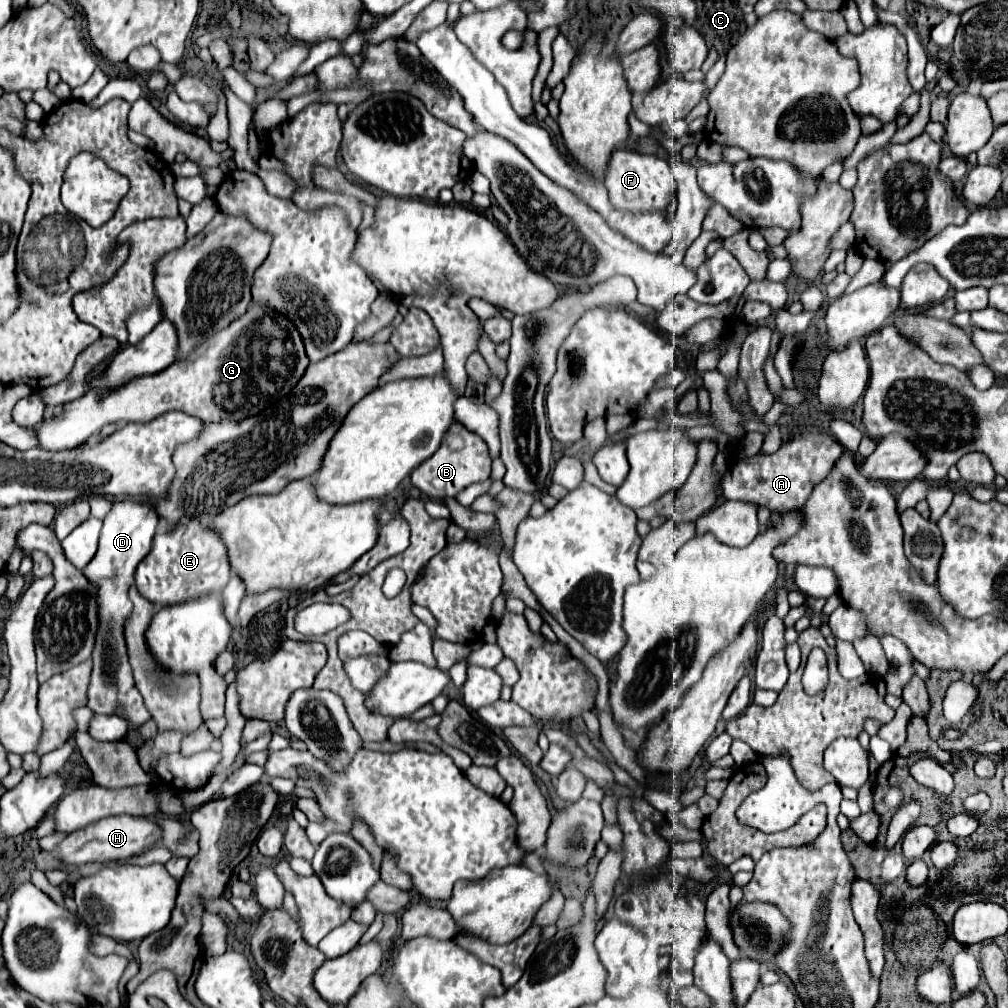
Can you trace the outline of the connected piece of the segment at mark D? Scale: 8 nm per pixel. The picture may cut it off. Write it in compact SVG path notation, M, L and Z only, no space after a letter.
M143 501L113 503L113 509L103 521L99 549L95 557L89 561L89 565L83 569L85 579L95 587L95 593L97 593L97 619L99 619L95 647L91 655L93 671L91 671L91 683L87 689L87 707L93 713L101 713L101 715L113 715L117 709L123 709L123 717L127 717L129 725L133 727L139 727L145 721L149 721L151 715L143 705L141 693L135 689L135 681L133 681L133 673L127 657L127 645L123 637L127 617L133 611L133 603L127 591L133 583L133 573L139 561L151 549L157 521L159 517L155 515L155 511Z

